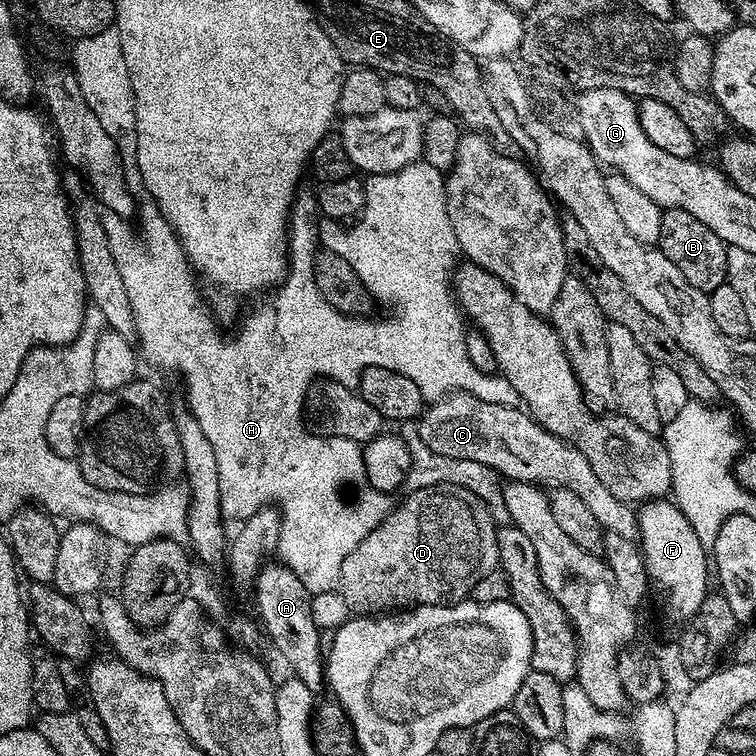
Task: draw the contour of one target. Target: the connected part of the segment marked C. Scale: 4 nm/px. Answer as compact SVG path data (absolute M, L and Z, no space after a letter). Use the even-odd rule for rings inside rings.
M455 391L431 401L419 417L419 424L419 443L434 454L480 462L512 482L574 490L574 494L582 498L586 510L598 518L605 533L612 535L613 532L624 542L632 542L639 537L637 513L606 490L602 478L594 474L594 466L590 466L586 454L579 452L567 440L545 432L527 411L519 407L491 405L468 392Z

